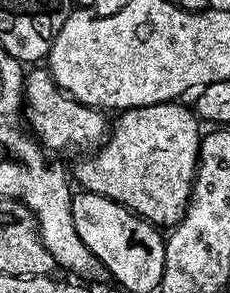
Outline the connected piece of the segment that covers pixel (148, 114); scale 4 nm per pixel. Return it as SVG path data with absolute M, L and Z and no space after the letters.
M180 101L160 102L150 106L136 106L130 110L120 111L112 119L107 137L74 170L71 170L82 191L107 196L123 204L134 214L152 222L158 228L172 228L185 215L189 197L193 191L193 177L197 175L197 157L203 137L202 123L196 113Z

